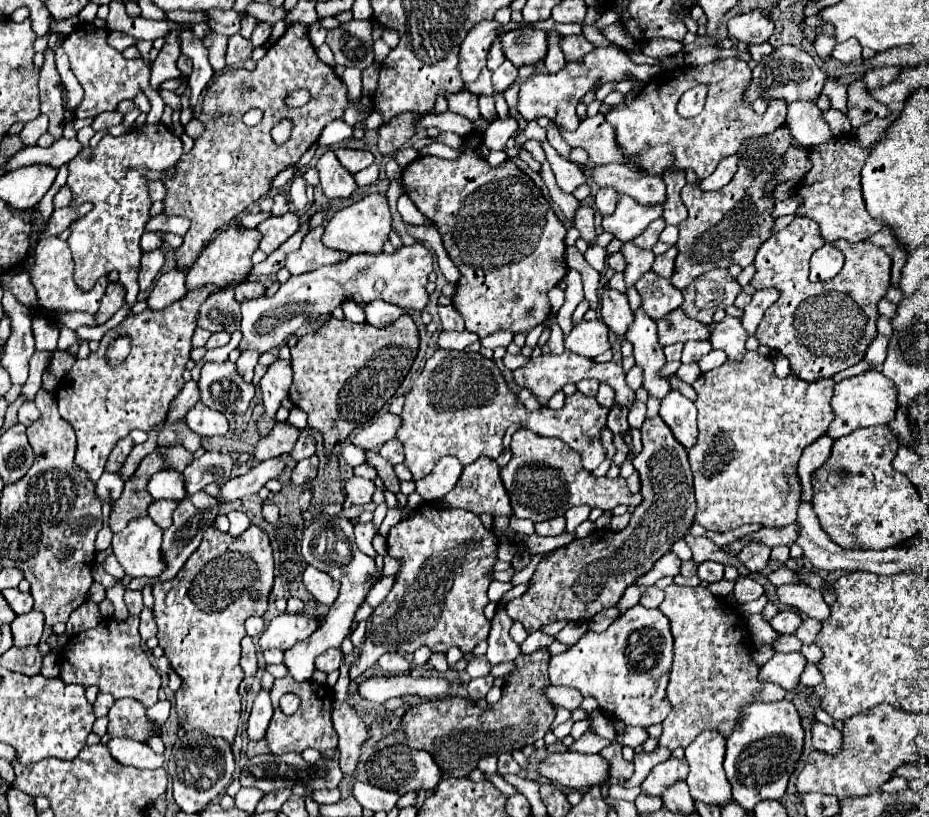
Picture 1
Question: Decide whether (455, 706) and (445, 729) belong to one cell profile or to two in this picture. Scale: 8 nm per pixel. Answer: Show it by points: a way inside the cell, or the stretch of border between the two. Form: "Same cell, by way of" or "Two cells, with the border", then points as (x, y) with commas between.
Same cell, by way of (447, 718)

